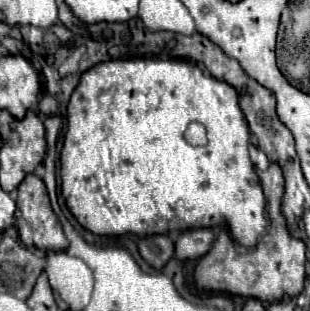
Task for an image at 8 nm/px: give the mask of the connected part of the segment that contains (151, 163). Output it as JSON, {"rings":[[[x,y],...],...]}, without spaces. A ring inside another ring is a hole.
{"rings":[[[117,59],[117,61],[105,61],[95,67],[91,67],[87,73],[81,75],[81,81],[77,89],[71,95],[69,109],[67,109],[67,133],[65,133],[65,145],[61,151],[61,193],[67,201],[69,211],[75,215],[81,227],[95,235],[153,235],[153,233],[169,233],[171,229],[193,229],[193,227],[215,227],[215,225],[227,225],[231,229],[231,237],[235,237],[235,243],[245,249],[255,249],[255,241],[267,231],[267,199],[263,197],[263,189],[259,185],[259,177],[255,173],[255,167],[249,159],[249,145],[251,145],[251,133],[247,119],[243,117],[243,111],[239,109],[239,97],[235,93],[233,85],[227,85],[227,81],[219,81],[205,73],[199,65],[187,63],[187,61],[175,61],[175,59]],[[189,123],[201,123],[207,129],[209,143],[203,147],[193,147],[185,141],[183,133]]]}

